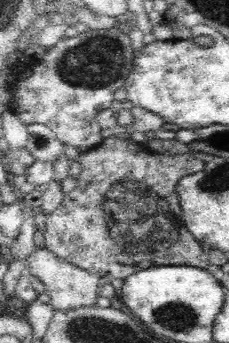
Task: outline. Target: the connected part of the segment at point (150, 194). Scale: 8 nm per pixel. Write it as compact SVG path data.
M115 135L104 138L101 144L98 144L93 150L88 150L86 153L80 154L77 159L81 165L77 186L69 194L66 194L62 204L47 216L47 226L45 226L45 231L42 232L45 236L46 248L55 254L60 261L67 262L69 265L77 266L81 270L106 279L127 278L129 275L149 269L151 266L181 266L181 264L189 264L189 266L195 266L199 269L206 269L209 266L208 255L203 251L201 243L192 237L192 234L183 225L183 212L177 190L178 184L183 177L203 170L203 161L195 158L191 152L175 153L174 155L154 153L147 146L135 142L131 138L121 139L116 138Z

